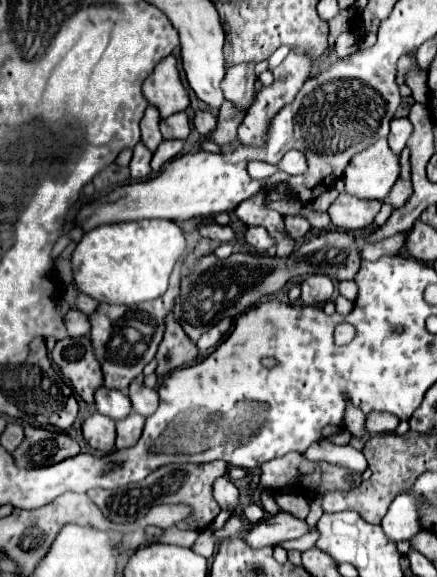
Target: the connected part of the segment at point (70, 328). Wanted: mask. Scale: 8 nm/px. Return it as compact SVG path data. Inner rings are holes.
M69 310L69 312L65 314L63 322L65 322L67 334L69 334L71 338L85 336L85 334L89 332L89 328L91 328L91 326L89 326L89 318L87 318L83 312L79 312L79 310Z

